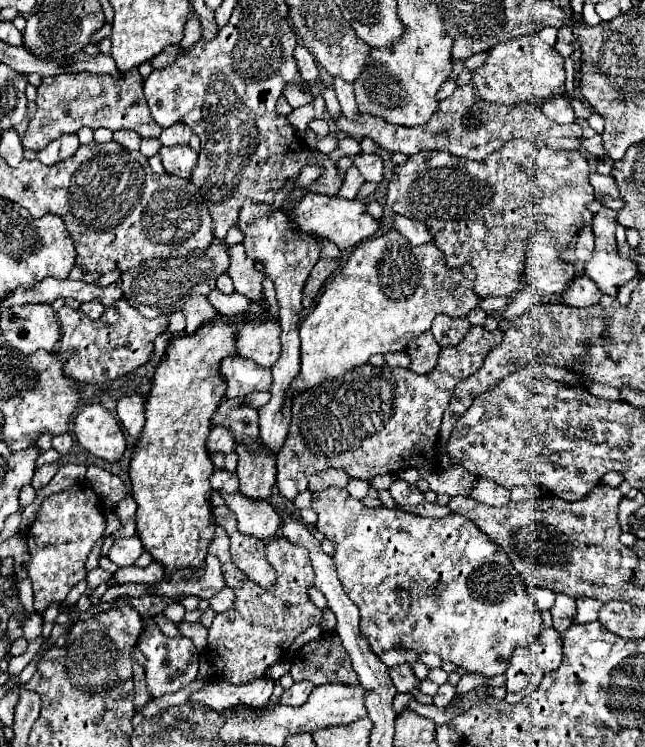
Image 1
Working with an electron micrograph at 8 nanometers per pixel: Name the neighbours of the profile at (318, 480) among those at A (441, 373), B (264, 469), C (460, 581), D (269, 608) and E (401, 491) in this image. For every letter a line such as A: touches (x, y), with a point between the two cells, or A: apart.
A: touches (323, 470)
B: apart
C: touches (328, 487)
D: apart
E: apart

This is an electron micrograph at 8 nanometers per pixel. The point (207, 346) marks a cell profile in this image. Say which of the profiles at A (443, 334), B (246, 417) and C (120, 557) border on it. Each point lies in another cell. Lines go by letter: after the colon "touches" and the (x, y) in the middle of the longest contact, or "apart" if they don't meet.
A: apart
B: touches (216, 409)
C: touches (140, 540)

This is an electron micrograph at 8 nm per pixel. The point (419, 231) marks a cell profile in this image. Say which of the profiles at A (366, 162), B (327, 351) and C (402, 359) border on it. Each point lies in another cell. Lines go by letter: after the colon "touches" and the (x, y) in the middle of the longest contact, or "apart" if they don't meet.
A: apart
B: touches (408, 239)
C: apart

